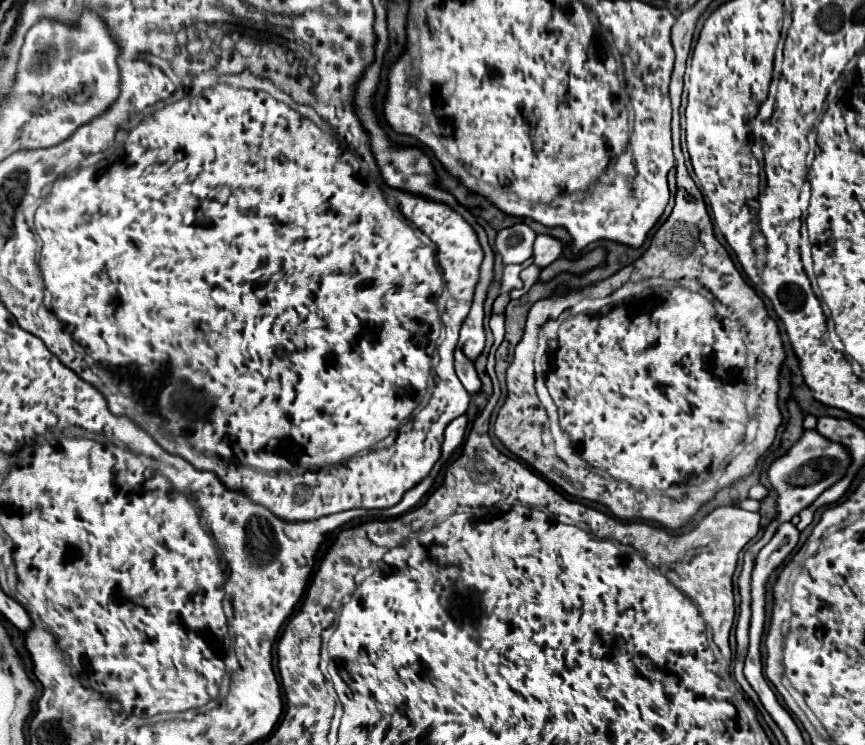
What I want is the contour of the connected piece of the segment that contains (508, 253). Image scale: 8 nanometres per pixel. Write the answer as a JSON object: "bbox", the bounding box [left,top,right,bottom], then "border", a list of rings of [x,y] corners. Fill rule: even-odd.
{"bbox":[496,224,534,264],"border":[[[514,224],[510,228],[504,228],[496,236],[496,250],[502,256],[502,264],[522,264],[532,256],[532,244],[534,244],[534,230],[526,224]]]}

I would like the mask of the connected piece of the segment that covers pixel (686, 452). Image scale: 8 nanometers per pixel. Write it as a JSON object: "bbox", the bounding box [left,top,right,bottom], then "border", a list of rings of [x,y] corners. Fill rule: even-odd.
{"bbox":[494,164,784,528],"border":[[[680,164],[680,168],[678,168],[678,176],[676,176],[676,178],[678,178],[678,192],[676,192],[676,204],[674,204],[674,212],[672,212],[672,214],[670,214],[670,218],[668,218],[668,220],[666,220],[666,222],[664,222],[664,226],[662,226],[662,228],[660,228],[660,230],[658,230],[658,232],[656,232],[656,236],[654,236],[654,240],[652,240],[652,244],[650,244],[650,248],[648,248],[648,250],[646,250],[646,252],[644,252],[644,256],[642,256],[642,258],[638,258],[638,260],[636,260],[636,262],[634,262],[634,264],[630,264],[630,266],[626,266],[626,268],[622,268],[622,270],[620,270],[620,272],[618,272],[618,274],[614,274],[614,276],[610,276],[610,278],[606,278],[606,280],[602,280],[602,282],[598,282],[598,284],[594,284],[594,286],[590,286],[590,288],[584,288],[584,290],[580,290],[580,292],[570,292],[570,294],[556,294],[556,296],[552,296],[552,298],[546,298],[546,300],[540,300],[540,302],[536,302],[536,304],[534,304],[534,306],[532,306],[532,310],[530,310],[530,314],[528,314],[528,322],[526,322],[526,325],[525,325],[525,330],[524,330],[524,334],[523,334],[523,336],[522,336],[522,340],[520,340],[520,342],[518,342],[518,346],[516,346],[516,348],[514,348],[514,358],[512,358],[512,362],[510,362],[510,366],[508,366],[508,368],[506,368],[506,388],[508,388],[508,398],[506,398],[506,402],[504,402],[504,406],[502,406],[502,408],[500,408],[500,412],[498,412],[498,416],[496,416],[496,422],[494,422],[494,434],[496,434],[496,438],[498,438],[498,440],[500,440],[500,442],[502,442],[502,444],[504,444],[504,446],[506,446],[506,448],[508,448],[508,450],[510,450],[510,452],[512,452],[512,454],[516,454],[516,456],[518,456],[518,458],[520,458],[520,460],[524,460],[524,462],[526,462],[526,464],[528,464],[528,466],[532,466],[532,468],[534,468],[534,470],[536,470],[536,472],[538,472],[538,474],[540,474],[540,476],[542,476],[542,478],[546,478],[546,480],[548,480],[548,482],[550,482],[550,484],[554,484],[554,486],[557,486],[557,487],[558,487],[558,488],[561,488],[561,489],[563,489],[563,491],[564,491],[564,492],[565,492],[565,493],[568,493],[568,494],[570,494],[570,496],[575,496],[575,497],[578,497],[578,498],[581,498],[581,499],[586,499],[586,500],[592,500],[592,502],[600,502],[600,504],[604,504],[604,506],[606,506],[606,508],[608,508],[608,510],[610,510],[610,512],[612,512],[612,514],[614,514],[614,516],[618,516],[618,518],[622,518],[622,520],[652,520],[652,522],[660,522],[660,524],[664,524],[664,526],[666,526],[666,528],[680,528],[680,526],[682,526],[682,524],[684,524],[684,522],[686,522],[686,520],[688,520],[688,518],[692,518],[692,516],[694,516],[694,514],[696,514],[696,512],[698,512],[698,508],[700,508],[700,506],[702,506],[702,504],[704,504],[704,502],[706,502],[706,500],[710,500],[710,498],[712,498],[712,496],[715,496],[715,493],[717,493],[717,492],[718,492],[718,491],[720,491],[720,490],[721,490],[721,489],[722,489],[722,488],[724,488],[724,487],[726,487],[726,484],[730,484],[730,482],[734,482],[734,480],[736,480],[736,478],[740,478],[740,476],[746,476],[746,474],[748,474],[748,472],[752,472],[752,468],[754,468],[754,464],[756,464],[756,460],[758,460],[758,458],[760,458],[760,456],[762,456],[762,454],[764,454],[764,452],[766,452],[766,450],[768,450],[768,448],[770,448],[770,444],[772,444],[772,440],[774,440],[774,436],[776,436],[776,430],[778,430],[778,426],[780,426],[780,410],[778,410],[778,404],[776,404],[776,400],[778,400],[778,376],[780,376],[780,364],[782,364],[782,362],[784,362],[784,350],[782,350],[782,340],[780,340],[780,334],[778,334],[778,326],[776,326],[776,322],[774,322],[774,320],[772,320],[772,318],[770,318],[770,316],[768,316],[768,312],[766,312],[766,308],[764,308],[764,302],[762,302],[762,300],[760,300],[760,298],[758,298],[758,294],[756,294],[756,292],[754,292],[754,290],[752,290],[752,288],[750,288],[750,286],[748,286],[748,284],[746,284],[746,282],[744,282],[744,278],[742,278],[742,276],[740,276],[740,272],[738,272],[738,270],[736,270],[736,266],[734,266],[734,262],[732,262],[732,258],[730,258],[730,254],[728,254],[728,252],[726,252],[726,248],[724,248],[724,246],[722,246],[722,244],[720,244],[720,242],[718,242],[718,240],[716,240],[716,238],[714,238],[714,230],[712,230],[712,222],[710,222],[710,216],[708,216],[708,212],[706,212],[706,204],[704,204],[704,198],[702,198],[702,192],[700,192],[700,190],[698,190],[698,188],[696,188],[696,184],[694,184],[694,180],[692,180],[692,178],[690,178],[690,176],[688,176],[688,170],[686,170],[686,168],[684,168],[684,164]],[[652,276],[662,276],[662,278],[665,278],[665,279],[668,279],[668,280],[670,280],[670,281],[672,281],[672,286],[664,286],[664,288],[654,288],[654,290],[650,290],[650,292],[648,292],[648,294],[646,294],[646,296],[642,296],[642,298],[638,298],[638,297],[640,297],[640,296],[641,296],[641,293],[631,293],[631,292],[634,292],[634,291],[635,291],[635,290],[634,290],[634,288],[633,288],[633,287],[632,287],[632,288],[628,288],[628,283],[627,283],[627,284],[626,284],[626,282],[642,282],[642,280],[648,280],[648,278],[652,278]],[[633,298],[638,298],[638,300],[634,300],[634,302],[628,302],[628,304],[622,304],[622,306],[616,306],[616,308],[614,308],[614,306],[608,306],[608,308],[604,308],[604,310],[602,310],[602,312],[600,312],[600,314],[596,314],[596,316],[590,316],[590,314],[579,314],[579,313],[581,313],[581,312],[584,312],[584,311],[589,311],[589,312],[590,312],[590,313],[592,313],[592,314],[594,314],[594,313],[597,313],[597,312],[598,312],[598,311],[599,311],[599,310],[600,310],[600,309],[601,309],[601,308],[602,308],[602,307],[604,307],[604,306],[607,306],[607,305],[618,305],[618,304],[620,304],[620,303],[622,303],[622,302],[625,302],[625,301],[627,301],[627,300],[630,300],[630,299],[633,299]],[[538,328],[539,328],[539,331],[548,331],[548,333],[553,333],[553,331],[554,331],[554,333],[556,333],[556,338],[557,338],[557,337],[558,337],[558,340],[554,340],[554,342],[550,342],[550,352],[548,352],[548,358],[550,358],[550,360],[548,360],[548,372],[546,372],[546,373],[545,373],[545,374],[543,374],[543,376],[542,376],[542,378],[541,378],[541,379],[538,379],[538,378],[536,378],[536,381],[535,381],[535,390],[534,390],[534,354],[536,354],[536,348],[538,348]]]}

